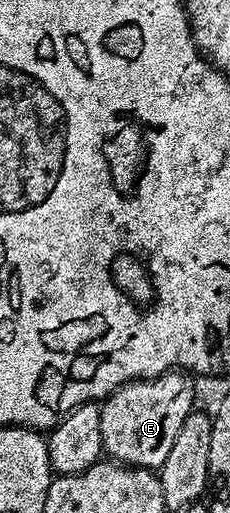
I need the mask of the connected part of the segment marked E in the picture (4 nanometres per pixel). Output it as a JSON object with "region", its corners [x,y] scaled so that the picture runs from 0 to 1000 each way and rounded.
{"region":[[[748,719],[661,739],[583,739],[443,780],[430,803],[448,877],[504,903],[683,914],[717,906],[717,889],[787,827],[848,791],[843,737],[791,721]]]}

